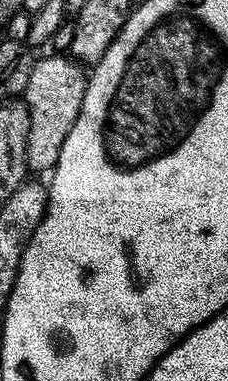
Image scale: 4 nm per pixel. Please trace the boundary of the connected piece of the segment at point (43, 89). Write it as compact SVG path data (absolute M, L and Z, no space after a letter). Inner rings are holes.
M50 52L47 58L39 57L35 61L24 95L28 108L26 165L31 171L53 171L60 160L60 148L64 148L64 140L68 140L68 132L72 132L76 116L80 116L87 81L87 71L65 53Z

